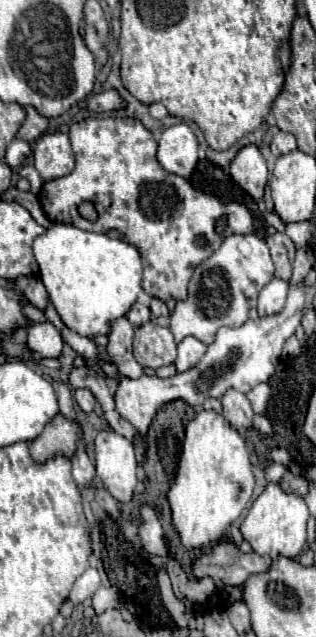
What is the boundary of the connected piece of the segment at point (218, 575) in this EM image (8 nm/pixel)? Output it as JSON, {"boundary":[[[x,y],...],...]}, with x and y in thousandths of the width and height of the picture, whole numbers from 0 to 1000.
{"boundary":[[[703,851],[690,857],[671,860],[671,867],[639,870],[614,885],[608,885],[608,898],[620,907],[646,907],[646,904],[671,904],[684,920],[753,920],[766,917],[778,907],[791,907],[810,898],[829,898],[842,889],[829,889],[823,873],[810,873],[810,867],[791,870],[759,870],[753,857],[741,851]]]}

